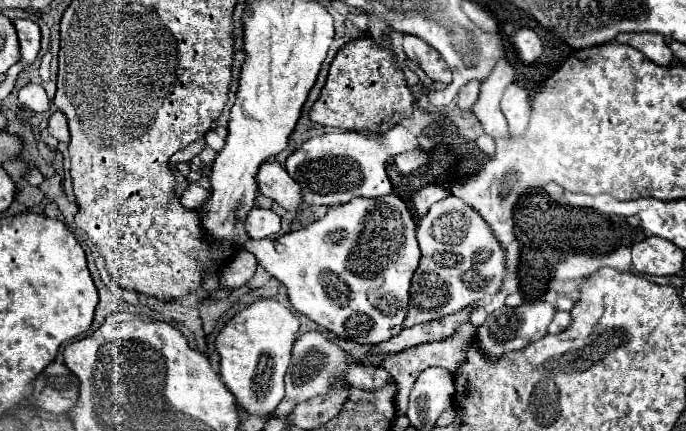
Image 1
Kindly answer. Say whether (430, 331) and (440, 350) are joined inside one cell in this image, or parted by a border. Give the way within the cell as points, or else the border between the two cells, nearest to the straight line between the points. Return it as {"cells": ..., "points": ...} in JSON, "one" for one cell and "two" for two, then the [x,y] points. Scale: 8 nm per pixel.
{"cells":"two","points":[[381,359],[386,355],[397,353],[410,347],[417,347],[419,344],[422,343],[445,339],[445,336],[450,336],[462,323],[469,321]]}

